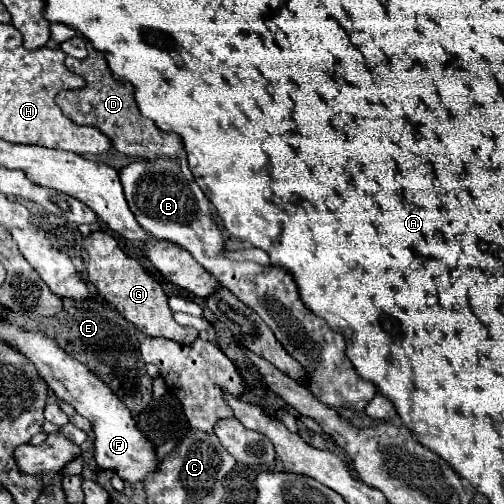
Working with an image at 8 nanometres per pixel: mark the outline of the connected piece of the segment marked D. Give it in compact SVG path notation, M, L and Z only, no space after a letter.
M90 48L84 60L76 60L66 56L66 66L86 80L86 86L80 90L64 90L56 96L56 104L62 114L70 118L74 124L96 126L102 134L106 134L112 146L126 156L140 158L176 158L182 150L182 138L174 132L162 132L150 118L144 118L134 102L134 86L130 82L120 82L112 76L104 54Z

